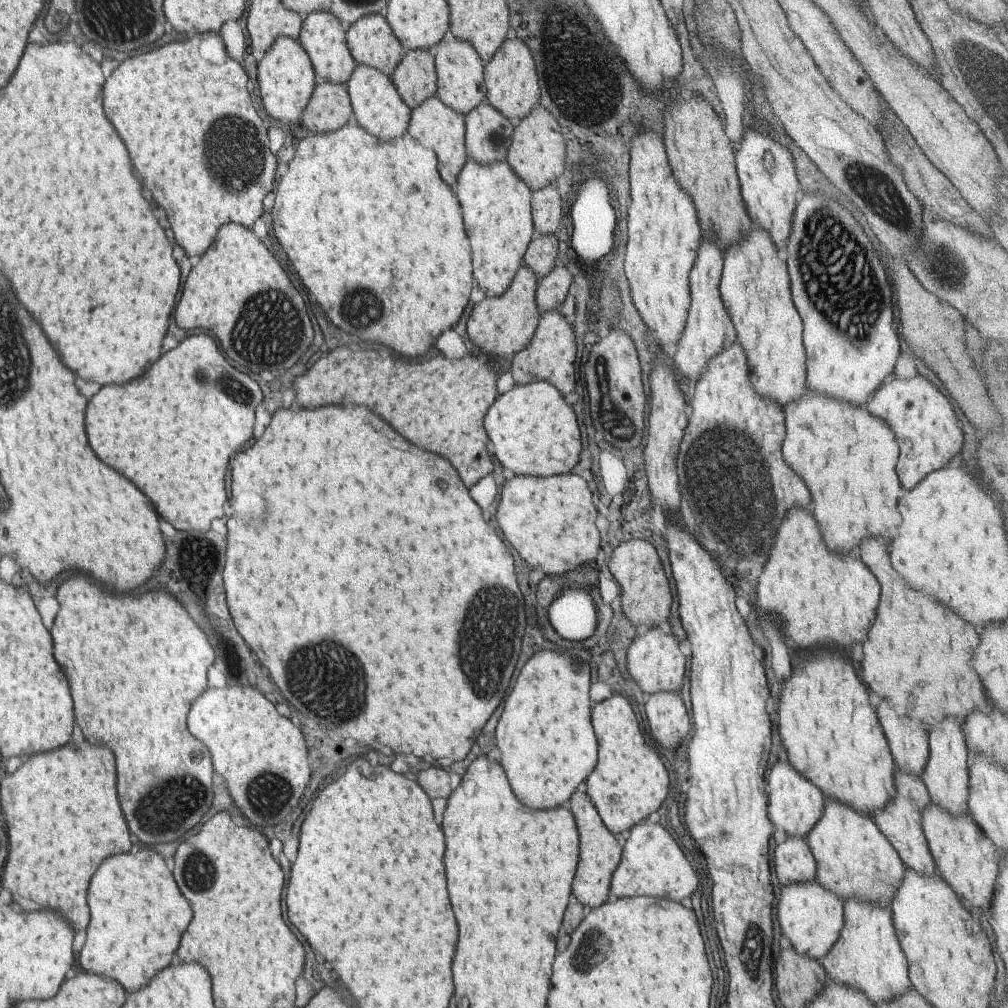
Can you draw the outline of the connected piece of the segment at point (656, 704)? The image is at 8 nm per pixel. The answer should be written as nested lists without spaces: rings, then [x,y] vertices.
[[[662,691],[645,698],[644,712],[650,734],[662,748],[676,750],[692,730],[690,716],[681,698],[681,694]]]

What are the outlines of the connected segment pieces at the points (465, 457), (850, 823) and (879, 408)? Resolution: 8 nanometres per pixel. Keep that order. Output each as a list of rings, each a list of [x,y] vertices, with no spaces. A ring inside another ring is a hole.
[[[350,348],[332,350],[302,376],[294,380],[296,404],[300,408],[318,408],[328,404],[368,406],[382,416],[400,436],[418,448],[444,456],[454,462],[452,468],[470,488],[483,477],[493,474],[494,448],[484,429],[484,416],[499,396],[496,390],[498,372],[490,366],[488,356],[472,356],[464,360],[446,360],[442,356],[406,362],[390,356],[390,350]],[[480,358],[480,360],[478,360]],[[344,372],[344,374],[342,374]],[[344,388],[344,398],[342,398]]]
[[[826,798],[824,812],[807,834],[806,841],[816,861],[815,880],[825,889],[835,893],[843,904],[846,900],[868,900],[870,903],[878,902],[882,906],[891,906],[896,890],[904,878],[905,865],[896,852],[896,848],[892,847],[888,838],[876,827],[872,817],[863,813],[859,814],[856,808],[848,804]]]
[[[918,372],[911,379],[893,375],[882,382],[865,407],[872,416],[882,418],[896,434],[900,448],[896,474],[906,490],[912,490],[936,468],[944,468],[944,464],[953,460],[962,448],[964,432],[950,400]]]

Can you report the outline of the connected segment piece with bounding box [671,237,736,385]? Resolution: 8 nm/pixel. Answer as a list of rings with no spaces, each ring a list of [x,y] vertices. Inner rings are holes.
[[[701,238],[698,256],[696,256],[689,273],[691,304],[688,310],[688,319],[682,334],[680,334],[680,340],[676,342],[671,352],[674,365],[678,368],[678,372],[684,376],[684,380],[680,380],[680,382],[696,384],[700,376],[704,374],[704,368],[708,366],[708,360],[712,356],[716,356],[722,348],[726,348],[726,346],[736,341],[736,330],[724,307],[719,290],[723,270],[723,252],[724,250],[712,240]]]

